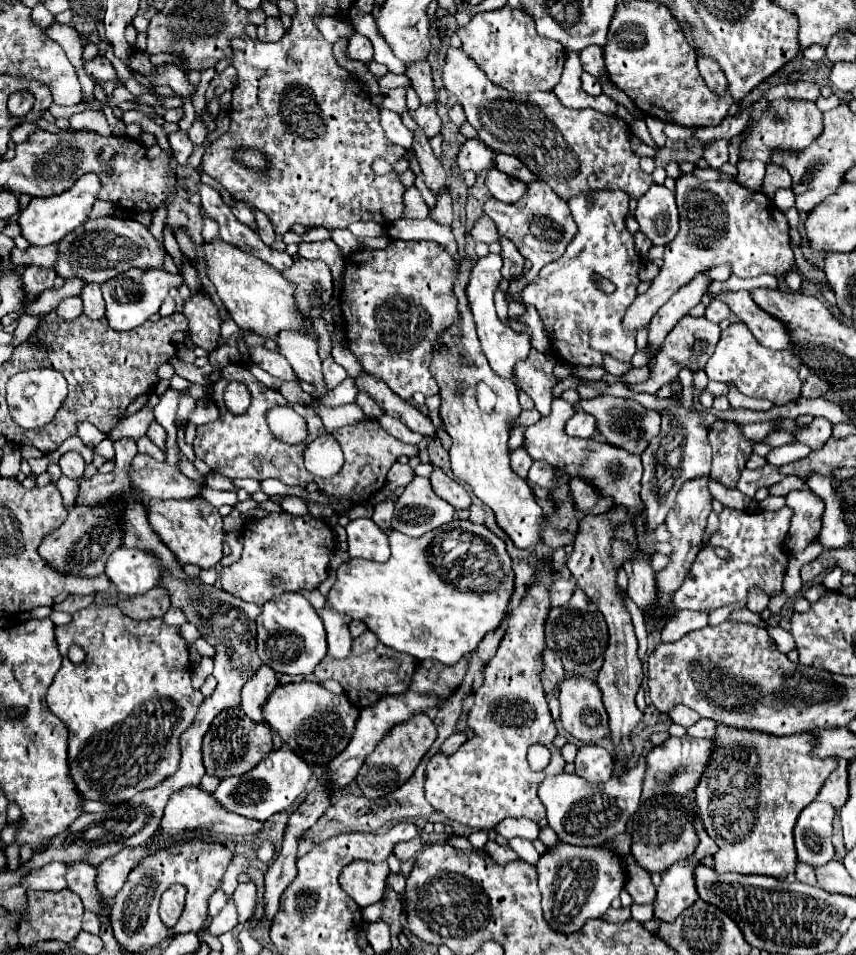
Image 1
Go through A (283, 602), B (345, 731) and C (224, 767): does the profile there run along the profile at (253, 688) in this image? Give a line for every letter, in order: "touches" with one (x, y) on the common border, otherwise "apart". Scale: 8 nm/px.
A: touches (270, 668)
B: touches (265, 701)
C: touches (248, 716)

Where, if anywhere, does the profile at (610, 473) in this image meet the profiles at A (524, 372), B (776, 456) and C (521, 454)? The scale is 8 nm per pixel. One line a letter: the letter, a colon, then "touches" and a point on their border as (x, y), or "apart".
A: touches (550, 410)
B: apart
C: touches (528, 452)

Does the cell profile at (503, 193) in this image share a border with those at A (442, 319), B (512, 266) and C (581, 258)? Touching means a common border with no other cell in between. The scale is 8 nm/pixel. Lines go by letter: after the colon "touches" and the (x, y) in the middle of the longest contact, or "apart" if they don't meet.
A: apart
B: apart
C: apart

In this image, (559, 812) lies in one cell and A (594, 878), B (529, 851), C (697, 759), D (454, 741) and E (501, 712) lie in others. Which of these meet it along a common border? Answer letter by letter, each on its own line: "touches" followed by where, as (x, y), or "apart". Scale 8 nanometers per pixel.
A: touches (580, 846)
B: apart
C: touches (643, 777)
D: apart
E: touches (537, 791)

